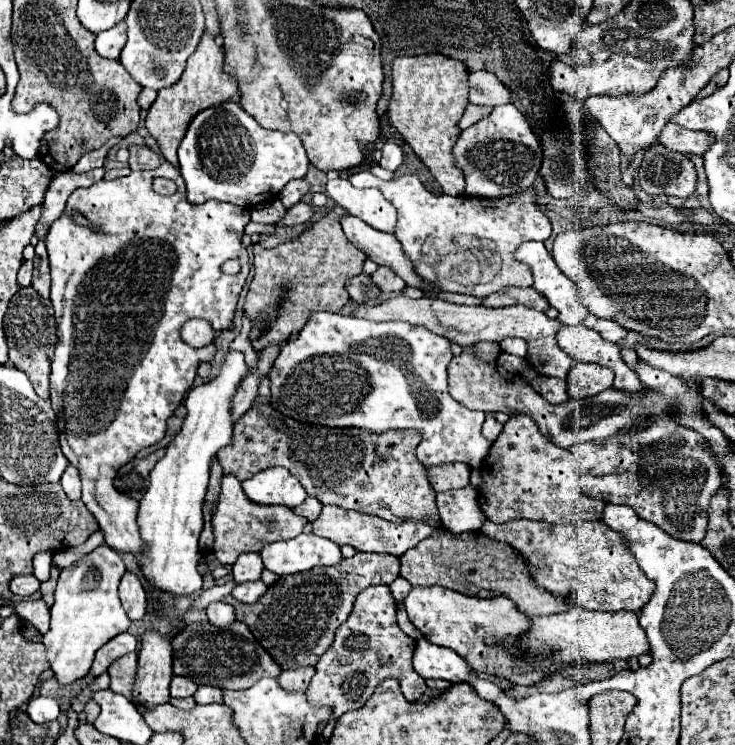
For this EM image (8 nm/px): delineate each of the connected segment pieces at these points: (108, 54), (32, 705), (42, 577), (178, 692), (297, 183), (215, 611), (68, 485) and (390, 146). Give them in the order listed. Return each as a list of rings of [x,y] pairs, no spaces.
[[[121,20],[119,24],[115,24],[113,28],[109,30],[103,30],[97,34],[97,40],[95,40],[95,50],[99,52],[99,56],[103,58],[113,58],[117,60],[123,46],[127,42],[127,24]]]
[[[33,696],[27,704],[27,714],[33,722],[43,724],[43,722],[51,722],[59,716],[59,704],[53,698],[45,698],[45,696]]]
[[[41,552],[39,556],[35,556],[35,560],[33,560],[33,566],[35,566],[35,576],[39,578],[39,582],[45,582],[45,580],[49,580],[51,558],[53,558],[53,552]]]
[[[173,676],[171,680],[171,696],[173,698],[187,698],[187,696],[195,696],[197,692],[197,684],[193,684],[187,678],[181,676]]]
[[[293,180],[291,184],[287,184],[287,186],[283,188],[283,192],[279,194],[279,200],[283,202],[285,208],[291,208],[291,206],[295,206],[295,204],[303,198],[303,194],[307,194],[307,192],[309,192],[309,184],[307,184],[305,180]]]
[[[213,602],[206,608],[208,620],[218,628],[227,628],[235,621],[234,608],[230,604]]]
[[[69,466],[63,476],[61,476],[61,486],[65,490],[65,494],[71,500],[79,500],[81,498],[81,480],[79,480],[79,472],[75,466]]]
[[[386,142],[381,148],[381,152],[383,152],[383,156],[379,160],[379,166],[385,168],[385,170],[395,172],[403,162],[402,148],[397,144],[393,144],[393,142]]]

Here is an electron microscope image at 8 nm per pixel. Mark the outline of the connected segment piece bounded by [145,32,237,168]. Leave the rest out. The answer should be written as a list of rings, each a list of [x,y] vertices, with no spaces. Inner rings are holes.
[[[205,32],[203,40],[199,42],[199,48],[187,60],[187,68],[185,68],[179,84],[171,86],[167,90],[161,90],[159,96],[157,96],[157,100],[149,108],[145,126],[147,126],[149,134],[157,140],[163,158],[169,164],[173,164],[175,168],[179,168],[177,148],[179,148],[179,144],[181,144],[181,140],[183,140],[183,136],[187,132],[189,122],[201,110],[211,108],[211,106],[219,106],[219,104],[231,100],[237,94],[237,80],[231,78],[231,76],[227,76],[223,72],[223,58],[225,58],[225,54],[223,54],[221,46],[215,42],[213,36],[207,36],[207,32]]]

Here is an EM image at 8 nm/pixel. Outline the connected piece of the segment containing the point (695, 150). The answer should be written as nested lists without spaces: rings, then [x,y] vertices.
[[[667,124],[659,136],[661,144],[683,154],[697,154],[703,156],[707,148],[715,142],[713,134],[709,132],[693,132],[687,128],[679,128],[677,124]]]

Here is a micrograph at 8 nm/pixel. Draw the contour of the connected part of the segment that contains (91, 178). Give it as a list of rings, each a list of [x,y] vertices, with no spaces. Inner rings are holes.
[[[95,168],[95,170],[89,170],[89,172],[83,172],[83,174],[75,174],[73,170],[67,170],[67,172],[59,172],[53,176],[47,192],[45,192],[45,200],[43,200],[43,214],[37,222],[37,228],[35,228],[35,236],[39,240],[45,238],[45,234],[49,232],[51,224],[63,214],[65,210],[65,204],[67,204],[67,198],[71,196],[73,190],[81,188],[81,186],[91,186],[95,184],[97,180],[101,180],[105,174],[103,168]]]

